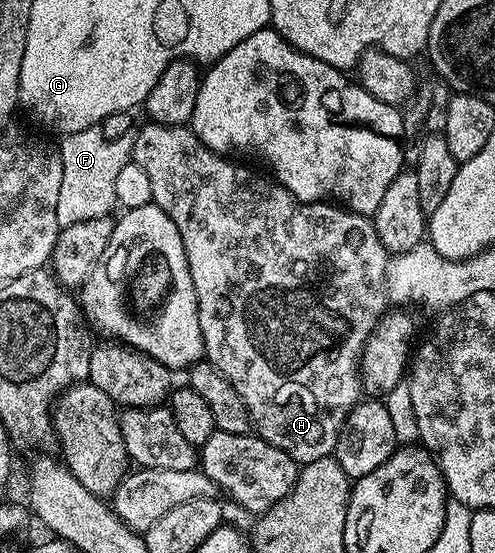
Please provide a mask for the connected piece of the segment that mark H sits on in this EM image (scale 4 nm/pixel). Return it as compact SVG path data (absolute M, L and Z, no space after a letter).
M144 123L139 129L140 126L134 133L131 164L146 171L150 178L153 202L159 209L166 211L170 219L174 219L174 227L178 227L178 235L182 235L182 247L186 263L190 267L190 279L194 283L194 295L198 303L198 323L202 327L206 360L232 384L234 391L238 391L242 403L246 403L250 411L255 432L266 443L286 451L286 455L293 457L301 466L314 463L314 459L329 456L336 448L336 440L340 437L344 420L356 406L356 402L361 400L360 356L364 353L364 344L368 337L376 330L376 324L386 312L384 276L390 255L386 247L382 247L382 239L378 239L373 218L364 217L335 203L300 201L271 176L263 177L262 174L251 173L240 165L232 166L227 156L206 147L206 143L202 143L202 139L198 139L198 135L188 125Z

